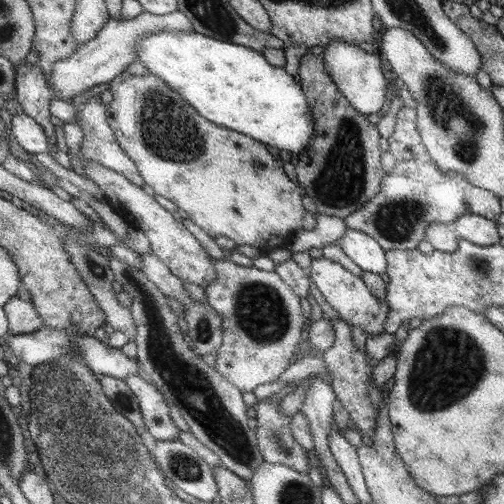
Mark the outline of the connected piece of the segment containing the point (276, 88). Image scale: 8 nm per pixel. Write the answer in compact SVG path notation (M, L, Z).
M162 29L162 32L150 33L136 41L135 48L139 62L146 67L147 72L159 75L160 78L179 91L179 94L204 118L221 127L228 127L240 134L251 135L252 138L268 146L276 146L280 150L288 150L299 156L312 144L315 136L315 118L311 112L307 98L302 96L300 88L292 76L288 76L282 68L274 68L267 62L266 56L250 47L239 46L239 43L226 42L192 31L177 31Z

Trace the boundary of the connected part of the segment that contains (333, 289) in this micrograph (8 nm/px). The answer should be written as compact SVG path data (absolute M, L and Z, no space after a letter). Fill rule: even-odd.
M324 257L314 258L309 268L309 277L319 288L326 302L336 310L339 318L348 322L350 326L360 326L369 336L378 336L384 332L384 326L387 324L388 312L391 307L388 306L386 299L379 299L372 294L371 289L366 285L359 275L352 274L341 263L332 262L331 259Z

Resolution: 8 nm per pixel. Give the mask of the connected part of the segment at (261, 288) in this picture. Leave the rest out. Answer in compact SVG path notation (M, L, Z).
M228 257L210 259L214 265L214 282L204 284L204 289L208 303L222 317L223 330L223 344L217 350L215 369L239 390L253 393L256 386L277 380L290 364L304 326L300 297L276 271L240 266Z

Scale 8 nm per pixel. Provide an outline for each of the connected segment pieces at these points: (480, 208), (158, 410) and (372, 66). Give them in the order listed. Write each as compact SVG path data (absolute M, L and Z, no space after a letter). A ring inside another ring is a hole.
M402 107L396 114L396 126L394 134L389 139L389 152L396 159L394 168L383 178L383 186L380 194L372 198L367 205L356 210L350 217L344 218L346 228L364 231L380 243L387 250L414 250L421 240L425 240L427 228L435 222L452 224L455 220L467 214L483 215L484 218L498 222L501 214L498 196L489 190L481 189L475 184L468 182L463 174L456 172L445 172L439 163L435 161L424 146L422 135L418 129L418 111L411 107Z
M136 374L126 376L127 385L139 400L145 429L156 441L177 440L180 430L170 417L166 396L153 383L148 383Z
M344 40L332 41L324 49L322 56L326 60L327 71L348 102L351 102L351 105L363 115L380 112L386 100L386 78L382 74L378 55L368 54L358 45Z

